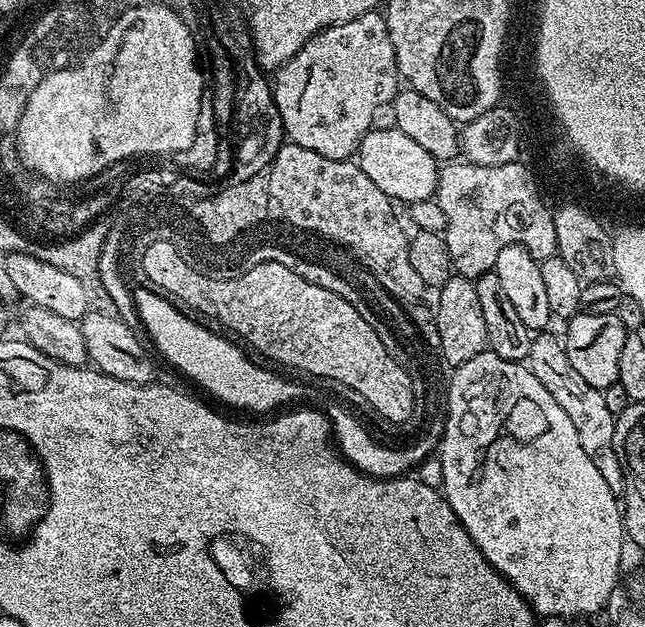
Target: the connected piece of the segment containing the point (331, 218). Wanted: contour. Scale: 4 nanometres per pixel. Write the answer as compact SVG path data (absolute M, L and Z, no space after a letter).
M285 142L272 161L276 164L276 168L269 165L272 169L272 192L276 192L276 200L284 204L284 212L288 212L288 216L292 216L296 224L308 224L308 228L320 228L320 232L328 232L328 236L336 236L336 240L347 241L355 248L353 255L378 280L380 286L404 308L405 314L414 323L435 321L440 298L437 289L431 288L410 262L410 236L409 233L404 233L404 228L396 217L397 205L389 196L382 194L382 190L378 190L378 186L374 186L370 178L366 178L355 159L325 158L322 154L314 154L314 150L306 150L306 146Z

